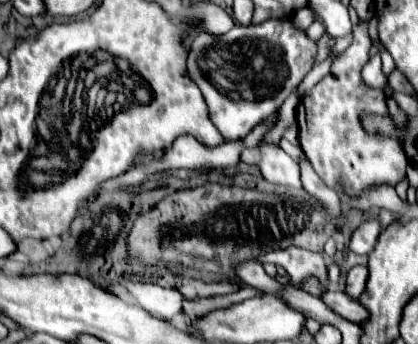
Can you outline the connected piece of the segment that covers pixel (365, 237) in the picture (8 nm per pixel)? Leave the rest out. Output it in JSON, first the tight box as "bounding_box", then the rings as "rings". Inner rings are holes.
{"bounding_box":[350,219,380,255],"rings":[[[368,219],[364,221],[352,233],[352,239],[350,239],[350,251],[358,253],[358,255],[370,255],[374,245],[376,245],[376,239],[380,235],[380,225],[376,219]]]}

